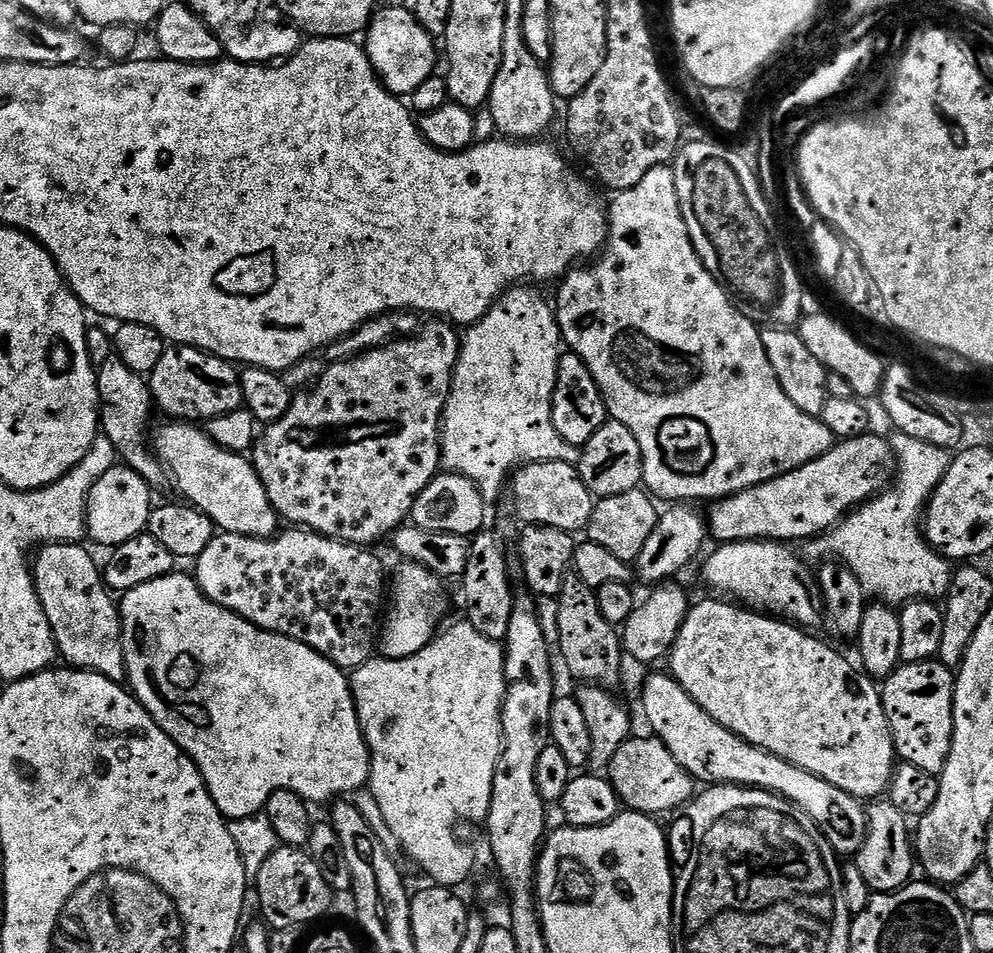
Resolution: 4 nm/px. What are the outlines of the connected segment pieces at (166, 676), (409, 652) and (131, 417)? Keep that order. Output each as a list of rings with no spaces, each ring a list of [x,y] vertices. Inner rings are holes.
[[[174,570],[162,578],[154,578],[154,582],[142,582],[142,586],[134,586],[119,597],[118,607],[126,654],[127,683],[130,685],[132,695],[147,710],[150,718],[154,718],[156,725],[196,763],[208,793],[214,798],[225,820],[231,822],[250,818],[255,812],[264,811],[270,794],[283,788],[289,788],[291,792],[307,800],[309,805],[317,806],[316,804],[327,805],[337,798],[347,797],[344,796],[347,792],[355,793],[367,785],[370,774],[368,743],[360,729],[356,703],[352,697],[352,686],[345,669],[331,664],[322,654],[318,654],[302,642],[292,640],[289,636],[280,636],[277,632],[262,630],[249,620],[243,620],[237,612],[218,607],[200,589],[191,575],[183,576],[180,570]]]
[[[412,561],[398,564],[388,586],[388,605],[377,637],[377,653],[385,660],[412,657],[435,639],[448,602],[443,581]],[[389,607],[389,608],[388,608]],[[438,627],[438,628],[437,628]]]
[[[115,354],[106,362],[102,362],[96,368],[96,385],[98,386],[98,394],[100,395],[100,427],[102,434],[106,438],[110,438],[110,442],[114,446],[117,457],[127,467],[130,467],[138,473],[138,475],[146,481],[149,488],[156,490],[163,480],[166,480],[166,469],[160,463],[160,459],[155,451],[150,447],[150,432],[147,432],[148,419],[154,413],[154,401],[152,399],[152,389],[148,386],[145,377],[139,376],[134,370],[130,370],[130,366],[126,366],[126,362],[122,362]]]

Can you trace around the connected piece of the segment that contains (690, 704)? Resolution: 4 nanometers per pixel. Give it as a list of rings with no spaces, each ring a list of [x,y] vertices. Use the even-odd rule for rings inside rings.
[[[654,673],[640,692],[640,704],[652,727],[649,728],[651,735],[664,743],[678,766],[689,772],[693,781],[700,783],[701,780],[704,786],[737,784],[740,788],[761,788],[786,798],[816,823],[826,842],[830,842],[841,857],[855,857],[866,842],[868,814],[861,801],[846,794],[846,790],[838,790],[838,786],[830,786],[830,782],[786,762],[786,758],[778,758],[778,754],[770,754],[770,750],[754,746],[746,742],[746,738],[726,730],[726,726],[714,722],[670,674]]]

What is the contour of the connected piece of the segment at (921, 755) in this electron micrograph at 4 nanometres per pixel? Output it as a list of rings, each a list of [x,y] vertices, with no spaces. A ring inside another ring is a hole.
[[[939,659],[913,664],[901,663],[900,667],[883,681],[882,695],[896,755],[903,763],[919,766],[930,774],[939,776],[946,766],[954,730],[954,694],[956,677],[953,669]]]

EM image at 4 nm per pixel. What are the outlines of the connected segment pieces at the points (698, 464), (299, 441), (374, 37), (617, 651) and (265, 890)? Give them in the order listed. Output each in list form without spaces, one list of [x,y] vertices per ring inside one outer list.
[[[663,166],[650,170],[650,174],[646,174],[646,178],[638,182],[638,186],[630,186],[630,190],[617,192],[611,198],[612,204],[610,200],[610,207],[607,209],[608,234],[602,251],[587,266],[573,267],[568,275],[559,281],[560,289],[556,292],[556,300],[554,299],[554,311],[560,324],[563,343],[567,347],[569,344],[574,355],[586,362],[590,374],[604,395],[604,405],[608,408],[609,417],[622,422],[622,426],[626,426],[626,430],[630,430],[630,434],[638,438],[644,463],[643,487],[653,497],[661,501],[668,500],[664,502],[715,502],[726,496],[733,496],[735,492],[778,478],[790,470],[798,470],[798,466],[826,454],[826,450],[830,450],[834,443],[830,430],[826,430],[819,418],[798,410],[798,406],[794,406],[794,402],[786,398],[786,390],[782,390],[774,374],[774,366],[770,366],[766,346],[762,346],[761,329],[756,321],[740,312],[728,297],[728,291],[714,279],[710,270],[706,270],[706,266],[698,258],[690,234],[686,230],[686,222],[682,218],[671,167]]]
[[[432,318],[419,327],[412,335],[393,339],[378,348],[361,352],[359,356],[340,358],[337,364],[329,363],[319,380],[307,390],[293,395],[292,405],[282,418],[267,425],[259,433],[258,439],[250,453],[252,467],[256,469],[262,486],[266,486],[266,494],[274,506],[277,516],[288,520],[289,525],[299,526],[309,532],[317,532],[320,536],[329,536],[331,540],[342,540],[345,544],[372,546],[375,540],[391,537],[411,517],[414,502],[426,490],[426,486],[441,471],[440,459],[440,421],[444,419],[444,404],[448,401],[452,375],[456,372],[456,360],[460,356],[461,337],[456,336],[457,329],[451,323],[440,318]]]
[[[407,7],[383,8],[373,15],[366,29],[366,51],[376,75],[389,92],[408,98],[414,90],[418,90],[418,86],[422,86],[422,82],[426,82],[426,78],[430,78],[437,71],[438,44]]]
[[[570,574],[564,580],[558,601],[558,655],[565,660],[573,681],[615,689],[620,680],[622,636],[614,625],[602,618],[595,591],[586,587],[579,576]]]
[[[287,846],[277,847],[276,852],[266,858],[254,887],[260,899],[259,911],[273,929],[305,926],[311,920],[318,919],[334,899],[326,878],[322,878],[322,870],[311,860],[307,851]]]

